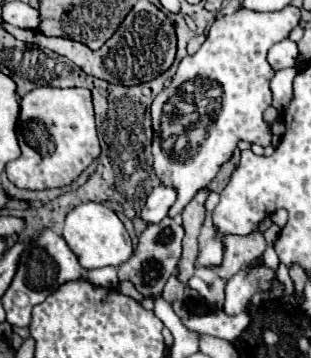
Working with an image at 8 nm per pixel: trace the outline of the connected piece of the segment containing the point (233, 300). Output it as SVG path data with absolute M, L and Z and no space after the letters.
M250 266L240 270L236 276L232 276L226 286L224 286L224 312L228 316L236 316L240 312L244 312L244 308L248 306L252 294L256 290L268 290L270 288L270 278L274 276L274 270L266 268L266 266Z

